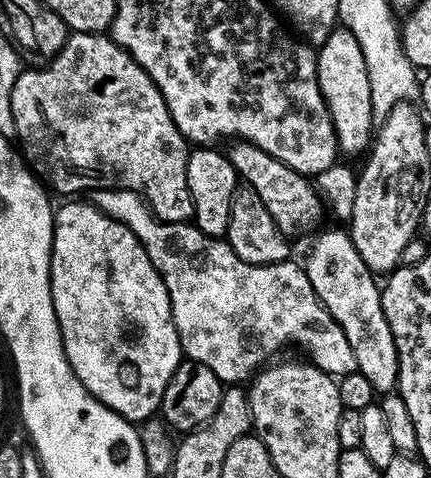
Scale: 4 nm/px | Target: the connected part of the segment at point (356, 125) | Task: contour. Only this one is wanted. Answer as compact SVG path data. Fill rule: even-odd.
M337 26L331 31L329 38L325 38L325 42L318 45L315 65L317 66L317 82L321 86L323 101L327 103L327 109L335 127L335 137L339 143L340 153L344 157L346 155L355 156L358 152L360 154L366 153L373 143L373 133L377 128L377 116L375 120L376 105L373 103L371 94L372 85L369 82L369 70L365 70L365 54L361 54L361 45L357 42L357 38L353 38L349 29Z

